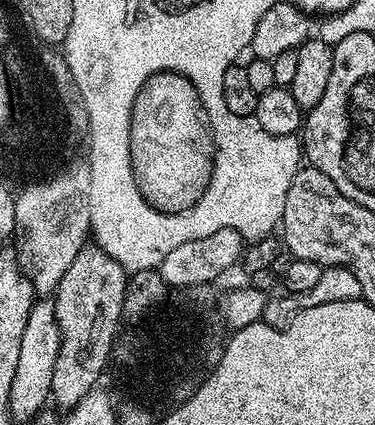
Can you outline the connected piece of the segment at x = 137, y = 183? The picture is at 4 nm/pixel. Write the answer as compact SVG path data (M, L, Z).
M160 67L152 77L142 79L136 89L126 129L126 151L132 171L132 185L148 211L162 217L180 217L194 211L208 195L216 175L216 131L202 91L194 79L178 67Z

